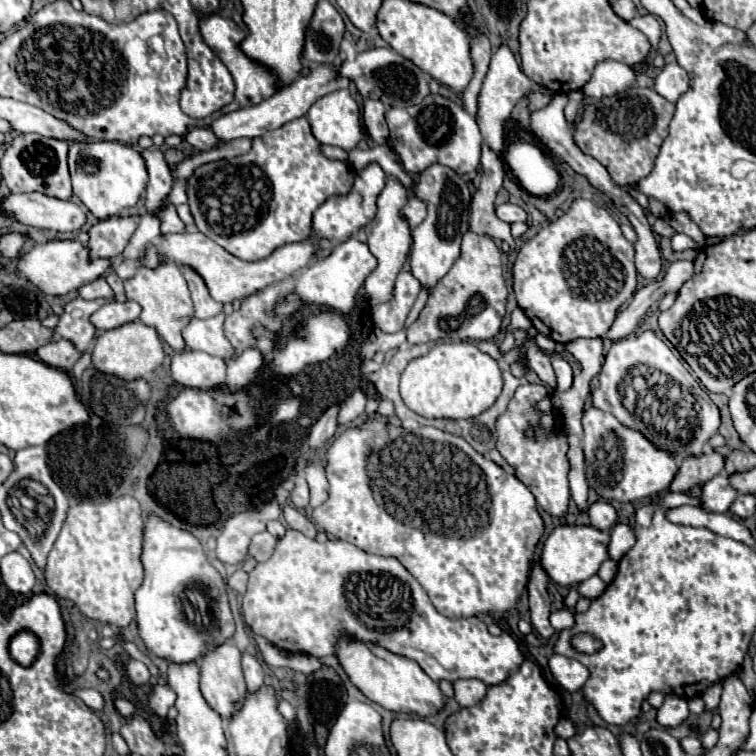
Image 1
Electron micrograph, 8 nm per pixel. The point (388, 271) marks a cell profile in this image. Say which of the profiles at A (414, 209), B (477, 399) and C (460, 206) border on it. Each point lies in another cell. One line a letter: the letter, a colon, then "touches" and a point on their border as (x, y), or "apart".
A: touches (403, 215)
B: apart
C: touches (410, 246)

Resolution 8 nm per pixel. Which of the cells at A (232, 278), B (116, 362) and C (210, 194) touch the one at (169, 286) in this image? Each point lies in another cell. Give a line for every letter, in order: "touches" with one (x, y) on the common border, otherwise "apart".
A: touches (159, 264)
B: touches (154, 329)
C: apart

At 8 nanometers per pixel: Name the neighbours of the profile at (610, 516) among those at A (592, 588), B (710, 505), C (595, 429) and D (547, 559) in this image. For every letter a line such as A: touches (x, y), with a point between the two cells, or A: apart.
A: apart
B: apart
C: touches (607, 499)
D: touches (598, 528)

